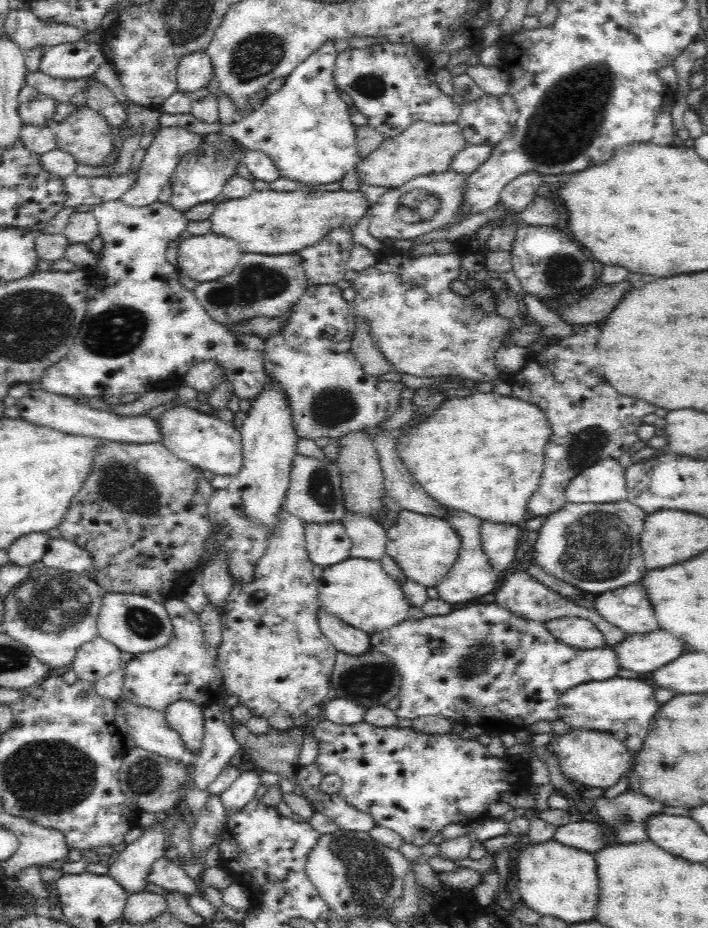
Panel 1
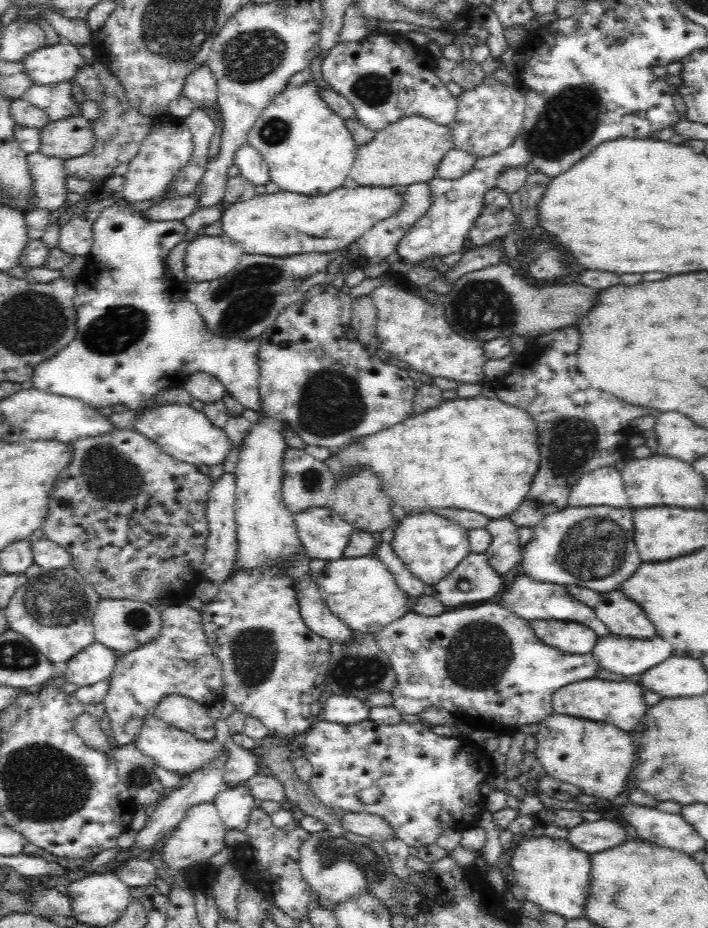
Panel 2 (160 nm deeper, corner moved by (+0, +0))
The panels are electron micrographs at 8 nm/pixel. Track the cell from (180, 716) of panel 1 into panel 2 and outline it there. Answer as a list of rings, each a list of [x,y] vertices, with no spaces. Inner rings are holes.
[[[176,694],[165,696],[149,714],[184,732],[196,735],[198,740],[215,738],[215,722],[208,716],[207,706],[191,698]]]

